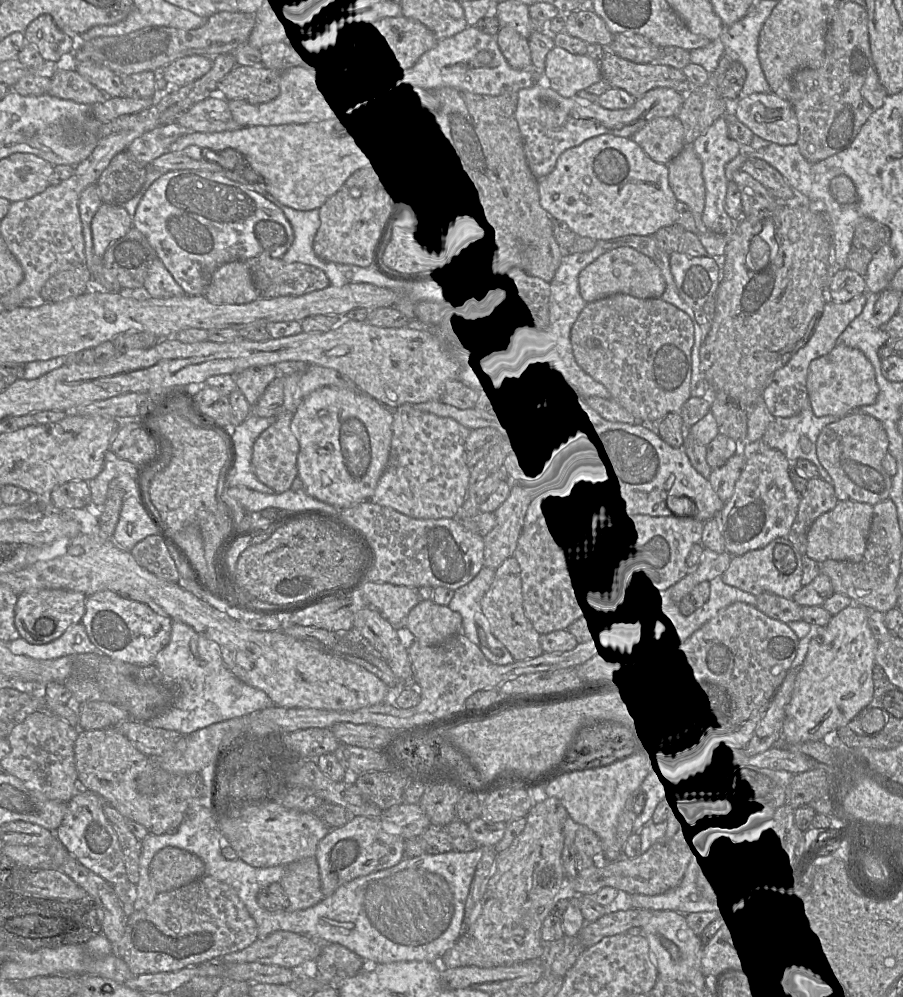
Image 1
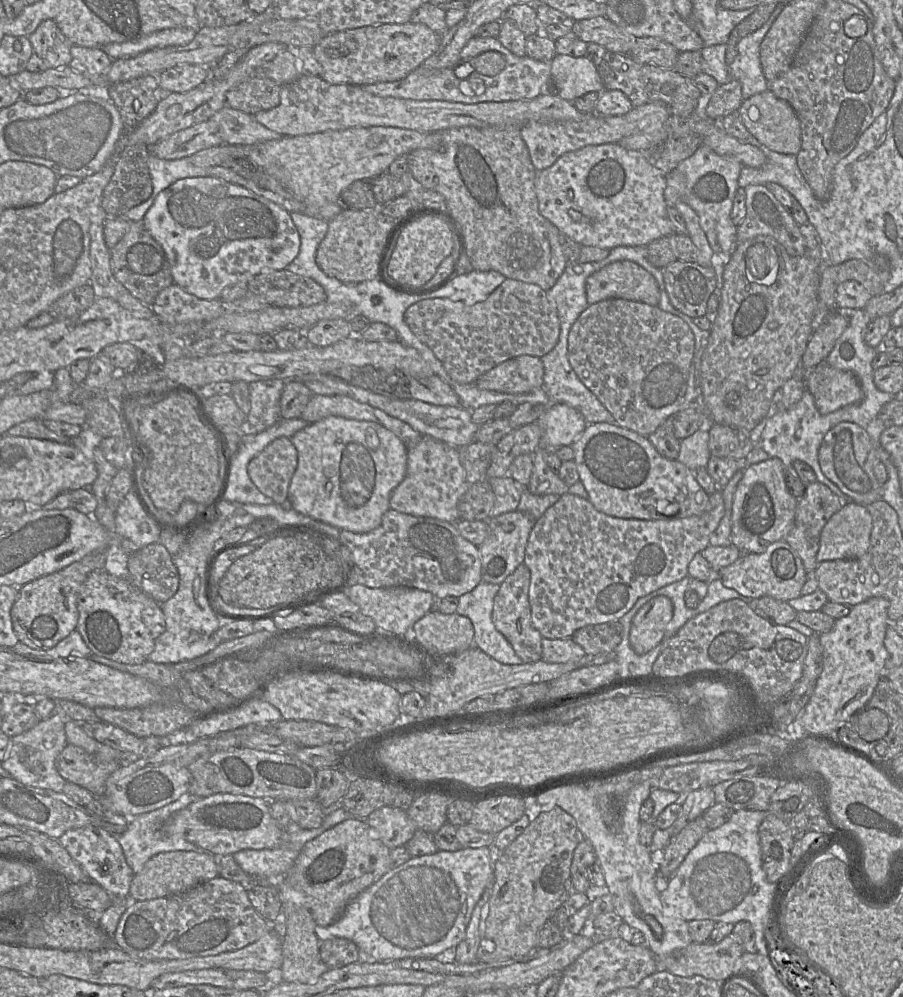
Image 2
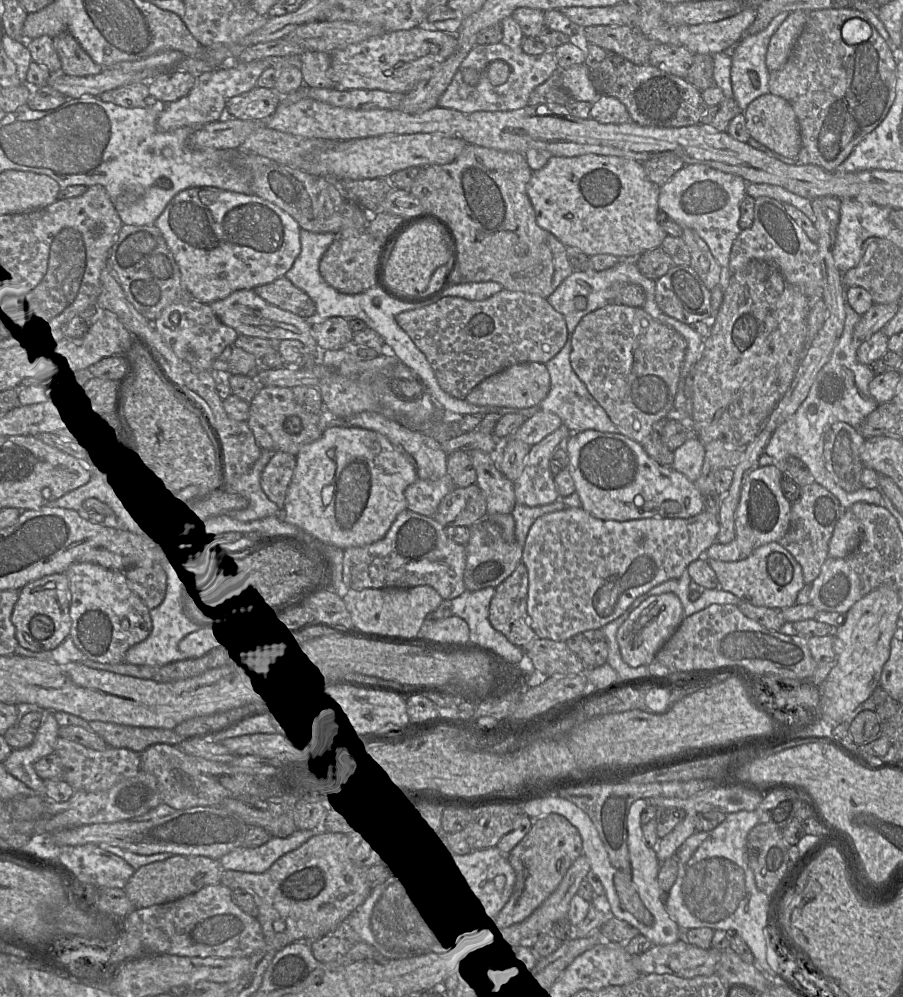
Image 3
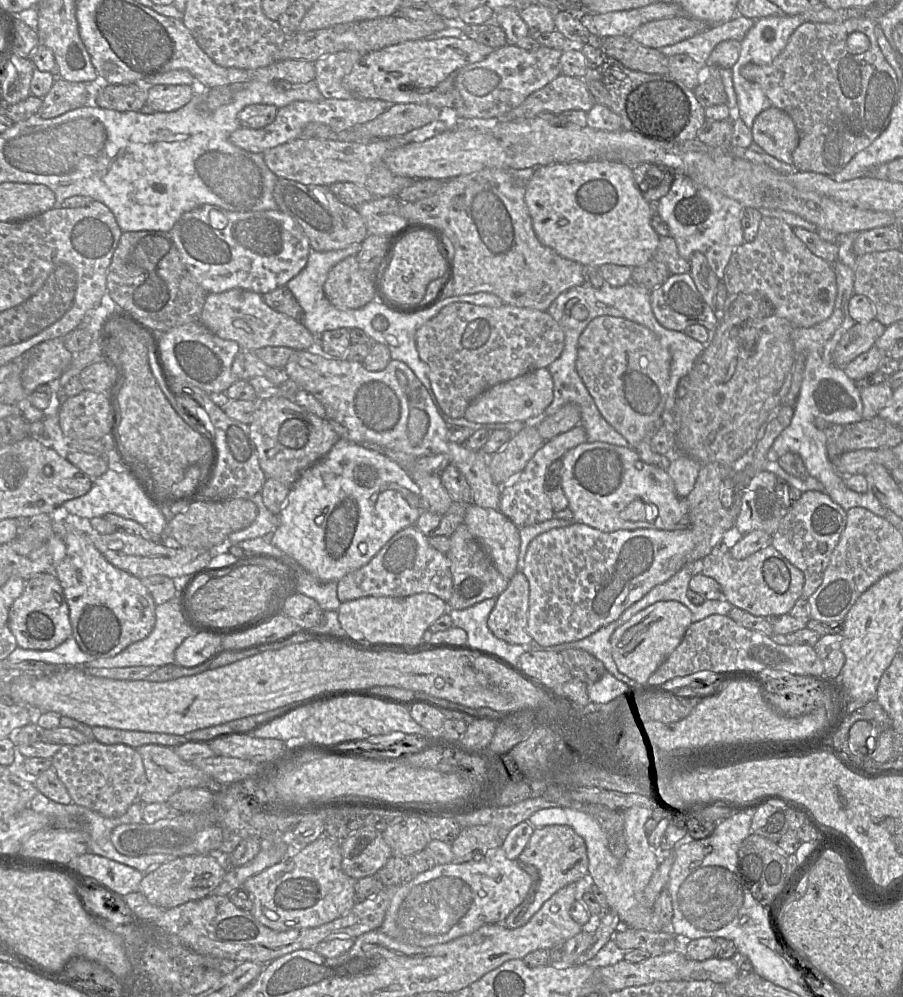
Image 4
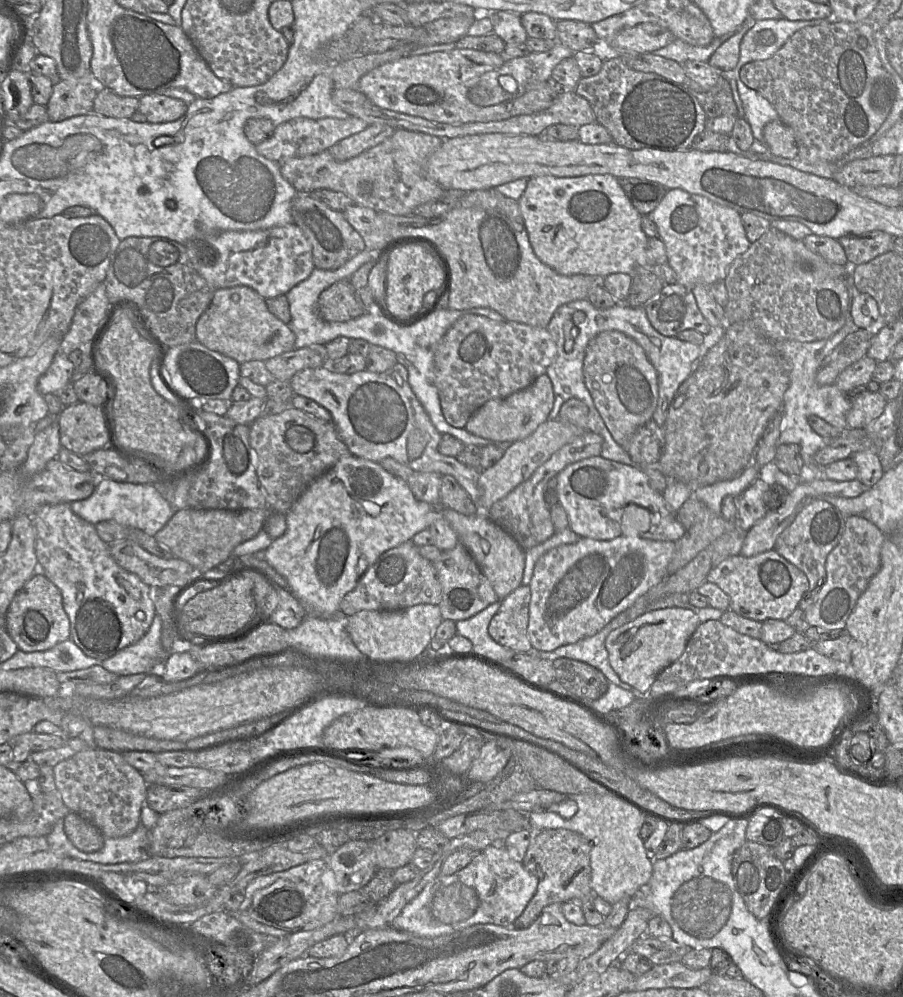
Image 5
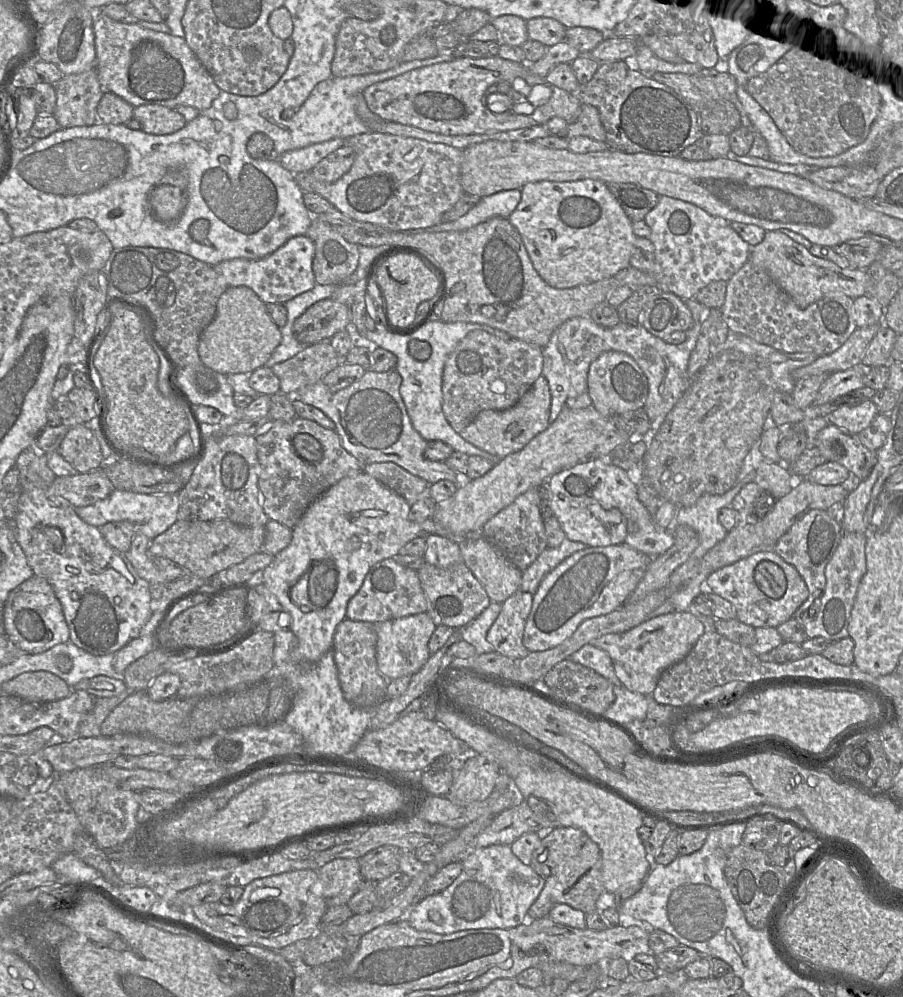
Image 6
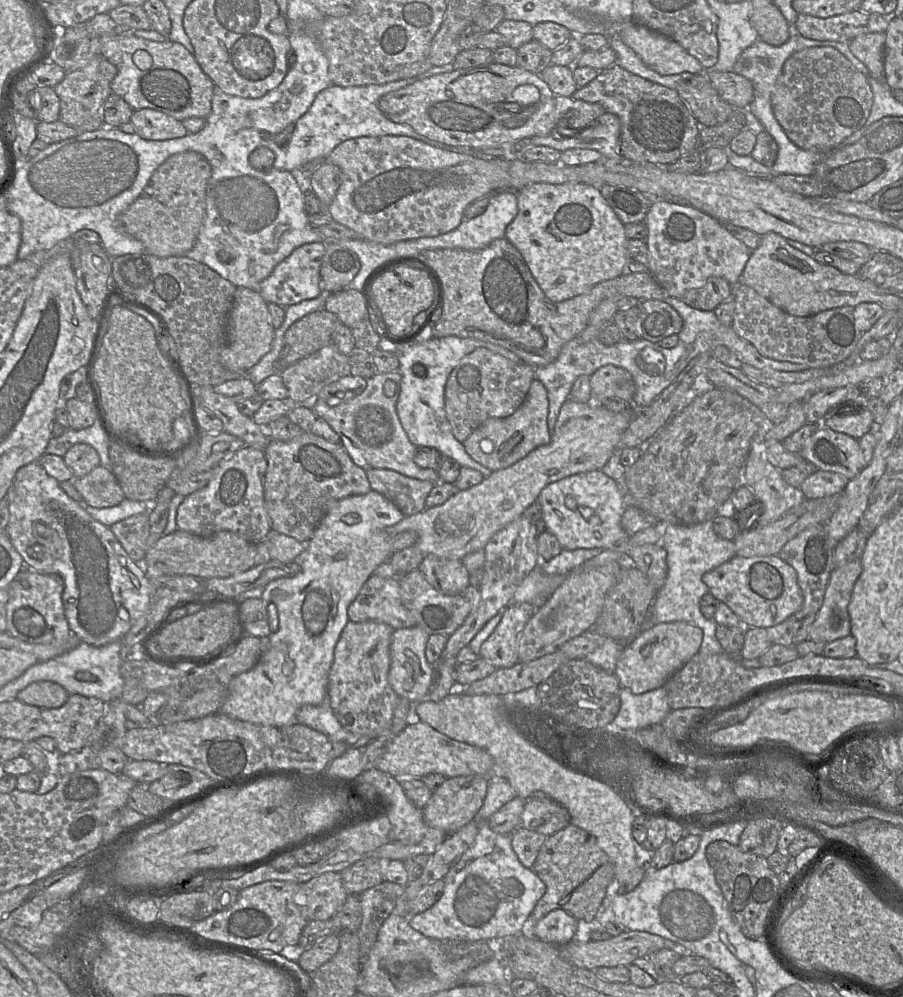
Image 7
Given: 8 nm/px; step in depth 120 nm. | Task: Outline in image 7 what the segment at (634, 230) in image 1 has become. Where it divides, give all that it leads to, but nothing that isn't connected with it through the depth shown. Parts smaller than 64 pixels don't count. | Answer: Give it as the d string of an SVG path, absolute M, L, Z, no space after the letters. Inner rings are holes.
M535 183L516 191L518 201L518 213L513 221L507 226L505 237L510 241L521 253L525 263L530 269L536 282L543 290L546 297L552 302L561 302L571 299L580 294L589 292L595 285L616 278L623 274L626 270L627 257L627 241L624 224L617 217L613 209L604 199L601 188L594 187L584 183L566 183L566 184L548 184Z

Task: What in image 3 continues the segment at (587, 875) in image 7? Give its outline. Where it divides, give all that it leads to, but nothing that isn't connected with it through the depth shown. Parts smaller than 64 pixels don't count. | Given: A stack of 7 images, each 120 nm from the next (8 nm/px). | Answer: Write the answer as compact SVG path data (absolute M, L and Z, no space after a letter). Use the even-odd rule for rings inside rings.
M555 813L538 817L527 835L507 855L515 873L515 884L508 900L490 918L488 928L510 928L529 917L555 891L568 869L581 855L582 839L565 817Z

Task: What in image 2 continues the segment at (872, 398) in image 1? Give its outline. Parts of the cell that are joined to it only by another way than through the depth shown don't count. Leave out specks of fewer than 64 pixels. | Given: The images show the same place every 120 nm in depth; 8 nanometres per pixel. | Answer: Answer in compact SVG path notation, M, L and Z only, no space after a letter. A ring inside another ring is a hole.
M826 362L807 373L806 389L812 394L817 410L822 415L863 398L860 383L851 372L834 368Z

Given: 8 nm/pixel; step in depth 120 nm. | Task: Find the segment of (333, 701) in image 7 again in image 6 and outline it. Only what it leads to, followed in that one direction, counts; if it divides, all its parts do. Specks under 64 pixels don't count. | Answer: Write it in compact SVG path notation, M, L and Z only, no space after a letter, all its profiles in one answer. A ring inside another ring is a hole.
M342 620L336 627L333 638L333 654L338 680L344 698L353 706L376 709L384 700L401 696L408 688L411 676L387 680L379 672L376 660L377 634L374 624L363 621Z

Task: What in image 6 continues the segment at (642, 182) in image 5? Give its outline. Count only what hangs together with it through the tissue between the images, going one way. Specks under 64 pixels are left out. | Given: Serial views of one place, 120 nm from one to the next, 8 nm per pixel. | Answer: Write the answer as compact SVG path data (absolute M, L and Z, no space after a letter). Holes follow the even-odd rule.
M614 183L608 188L633 223L645 219L660 200L658 194L637 184Z

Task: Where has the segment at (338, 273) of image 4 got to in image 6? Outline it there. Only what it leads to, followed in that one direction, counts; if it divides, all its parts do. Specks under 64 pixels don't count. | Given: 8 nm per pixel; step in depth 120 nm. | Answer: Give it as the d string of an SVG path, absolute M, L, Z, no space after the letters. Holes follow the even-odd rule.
M331 298L310 306L293 324L295 339L311 346L330 339L338 332L351 328L351 310L346 304Z

